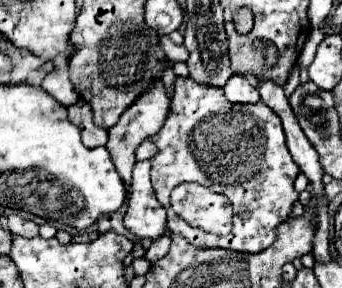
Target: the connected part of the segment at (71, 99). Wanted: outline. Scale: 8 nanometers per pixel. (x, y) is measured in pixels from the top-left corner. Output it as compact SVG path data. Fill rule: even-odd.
M54 58L54 72L46 74L42 80L42 90L54 96L62 106L70 106L78 100L78 94L74 92L70 80L68 80L68 60L66 58Z

